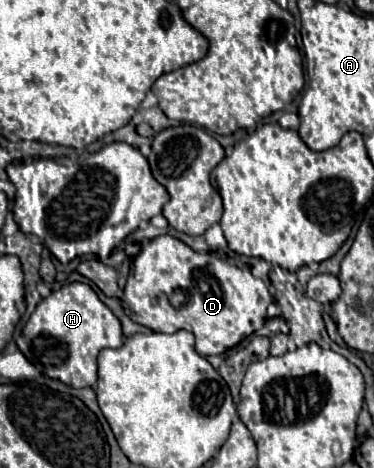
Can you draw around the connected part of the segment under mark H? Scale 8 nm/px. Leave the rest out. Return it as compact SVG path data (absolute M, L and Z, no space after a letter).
M67 283L45 297L29 317L23 335L17 339L21 353L47 377L71 387L95 387L97 355L103 347L121 347L123 333L119 319L97 297L87 283Z

